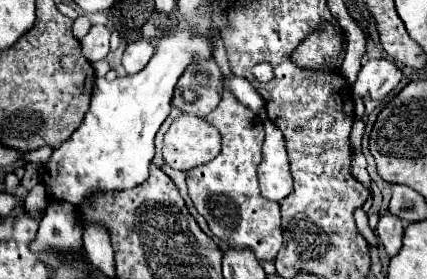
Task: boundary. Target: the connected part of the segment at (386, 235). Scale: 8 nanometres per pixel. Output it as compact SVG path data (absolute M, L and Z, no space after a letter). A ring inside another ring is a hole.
M381 215L379 225L377 225L377 235L385 247L385 251L389 253L389 257L395 257L403 245L403 221L393 217L393 215Z

